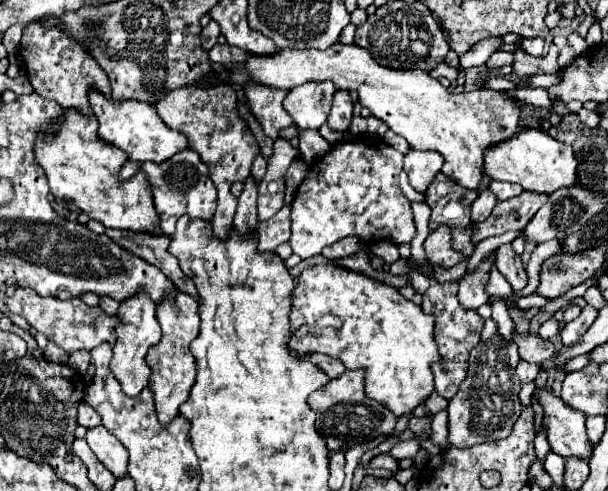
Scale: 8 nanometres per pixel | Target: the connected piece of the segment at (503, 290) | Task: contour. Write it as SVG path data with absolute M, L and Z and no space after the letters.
M497 268L491 270L491 280L487 284L487 290L489 290L489 296L501 296L501 298L513 296L513 290L507 286L505 276Z

